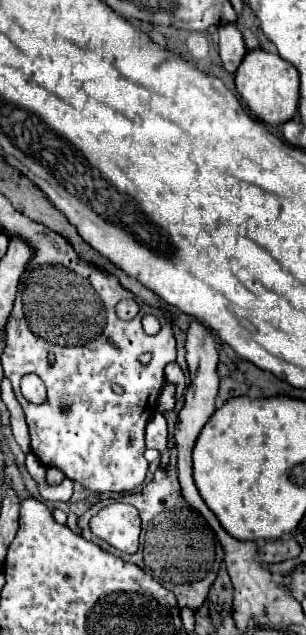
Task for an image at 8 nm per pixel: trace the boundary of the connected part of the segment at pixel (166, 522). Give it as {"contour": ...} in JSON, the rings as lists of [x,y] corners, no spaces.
{"contour":[[[175,457],[171,459],[167,471],[157,469],[153,475],[153,481],[141,489],[141,493],[129,493],[119,499],[103,499],[97,505],[93,505],[85,515],[79,517],[81,535],[89,541],[97,541],[97,537],[89,529],[89,519],[103,509],[103,505],[109,505],[113,501],[125,501],[137,507],[141,521],[143,521],[143,533],[141,533],[141,545],[135,555],[125,555],[125,561],[131,561],[145,569],[155,581],[161,581],[165,589],[175,593],[179,607],[193,607],[199,609],[207,593],[217,577],[217,571],[223,561],[223,547],[219,545],[215,533],[205,523],[205,519],[199,517],[199,513],[183,499],[179,481],[177,481],[177,467]]]}

